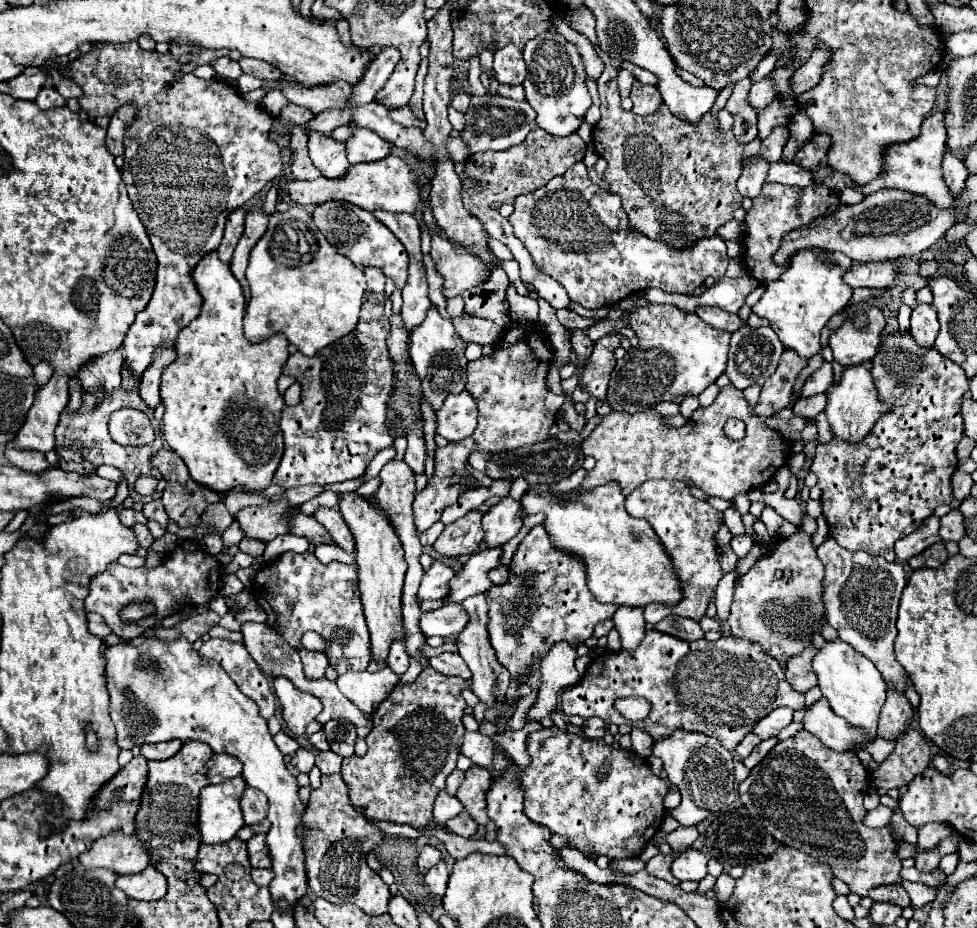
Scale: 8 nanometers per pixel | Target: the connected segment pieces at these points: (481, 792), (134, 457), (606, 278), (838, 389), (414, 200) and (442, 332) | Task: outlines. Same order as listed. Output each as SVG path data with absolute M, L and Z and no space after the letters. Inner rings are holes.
M470 766L466 772L466 780L462 782L460 790L456 792L458 800L462 800L466 812L482 826L488 824L486 814L486 792L490 790L492 774L488 768L482 766Z
M122 368L122 384L120 388L116 388L112 394L104 396L102 404L96 406L96 396L90 394L90 392L82 392L82 406L76 410L76 414L68 415L65 411L60 416L59 423L55 430L56 439L56 454L58 454L58 462L60 462L60 468L66 470L66 472L78 472L80 476L84 474L94 474L98 466L102 464L110 464L110 466L116 466L120 472L124 472L124 478L128 482L128 488L134 486L134 480L140 476L140 474L150 474L158 480L156 492L154 496L160 498L163 490L165 489L167 482L160 474L160 470L150 464L150 458L162 448L162 438L160 438L160 428L158 428L158 422L154 420L154 410L146 404L142 404L142 398L138 394L138 380L134 380L134 376L130 376L130 372L126 372L126 368ZM120 408L136 408L136 410L142 410L148 414L148 418L152 420L152 426L156 430L156 440L154 444L150 446L140 446L140 448L134 448L134 446L120 446L116 444L110 434L108 434L108 418L114 410L120 410Z
M584 162L574 164L574 168L568 168L568 172L564 172L562 176L552 178L546 186L530 194L518 196L514 200L514 212L508 220L514 226L514 234L530 252L538 270L542 274L552 276L556 282L560 282L566 288L570 300L590 310L602 308L602 306L616 306L620 300L652 286L664 292L688 294L688 292L694 292L710 276L720 280L728 266L726 244L718 236L698 240L694 248L670 248L668 244L642 236L642 232L630 226L628 216L620 206L620 196L614 196L602 190L600 186L596 186L590 180Z
M848 366L848 368L844 368L840 384L832 384L828 388L826 418L828 418L832 434L838 440L844 440L844 442L862 440L872 430L872 426L878 422L878 418L882 414L886 414L888 410L890 410L890 406L886 402L878 400L878 392L876 392L876 386L872 382L872 376L864 366Z
M386 156L384 160L378 162L366 162L366 164L356 164L350 168L350 172L338 180L330 180L330 178L316 178L312 182L304 182L304 180L290 180L284 188L286 196L300 204L300 206L318 206L330 200L342 200L342 202L350 202L358 208L364 210L390 210L390 212L408 212L414 214L422 202L420 198L420 180L416 176L416 172L412 170L412 166L408 166L402 158L398 156Z
M434 306L428 310L426 320L410 334L410 356L422 384L420 386L422 398L430 402L434 412L438 412L438 408L444 404L448 394L462 392L466 386L468 360L464 356L464 350L466 350L466 342L454 332L454 324L444 320Z

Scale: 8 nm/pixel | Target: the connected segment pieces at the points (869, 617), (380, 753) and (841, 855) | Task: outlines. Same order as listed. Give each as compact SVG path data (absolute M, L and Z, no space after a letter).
M826 538L816 556L824 564L822 578L822 598L826 622L838 632L838 636L848 642L854 650L864 654L880 670L886 684L892 684L900 694L906 692L906 672L894 658L894 638L896 638L896 616L902 588L906 586L904 568L896 562L886 562L882 556L872 556L868 552L850 552L834 538Z
M428 666L412 684L398 684L392 690L392 694L372 714L374 728L366 738L366 756L350 756L342 762L340 774L348 786L350 802L356 810L360 810L370 820L388 820L414 828L424 828L432 820L434 800L438 792L446 788L446 778L456 768L456 758L460 754L464 736L462 716L466 708L466 702L462 698L464 688L470 688L470 680L440 676L434 668Z
M802 730L794 738L788 738L784 742L778 742L770 754L752 768L750 776L740 782L738 792L742 804L748 808L748 812L762 820L766 832L770 832L780 844L802 850L822 864L828 864L836 878L844 880L850 888L850 892L858 894L860 898L868 896L868 890L882 884L900 884L900 858L896 856L898 848L898 836L892 832L890 826L884 828L866 828L862 824L862 818L866 814L862 806L862 798L870 786L868 770L864 770L862 762L854 752L838 754L830 748L826 748L814 734Z

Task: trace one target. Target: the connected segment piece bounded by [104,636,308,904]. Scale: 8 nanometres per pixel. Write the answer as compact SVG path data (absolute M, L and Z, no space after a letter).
M146 636L144 642L138 646L132 646L130 642L108 646L104 648L104 656L108 660L106 682L108 682L108 692L110 692L110 716L118 732L118 738L116 738L118 746L132 748L132 746L142 746L148 742L164 742L164 740L178 738L178 740L204 742L216 754L226 752L230 756L236 756L244 764L242 778L246 780L246 784L264 792L270 804L268 820L272 822L272 828L266 834L266 842L268 842L268 850L274 862L272 866L274 880L270 884L272 900L284 898L290 904L294 904L298 898L302 898L308 890L306 866L304 866L306 852L304 852L304 840L300 838L304 834L304 828L302 828L304 806L298 800L296 778L286 770L284 756L276 748L272 734L268 732L266 720L258 714L258 706L238 690L232 678L218 664L210 664L208 660L202 660L202 656L198 656L198 652L192 650L192 644L186 638L176 638L168 642L158 636Z

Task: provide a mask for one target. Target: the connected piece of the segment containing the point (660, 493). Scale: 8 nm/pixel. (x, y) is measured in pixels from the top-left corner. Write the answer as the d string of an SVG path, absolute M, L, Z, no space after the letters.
M650 480L640 488L636 488L626 498L626 510L634 518L648 520L654 532L660 536L666 552L672 558L672 564L678 572L684 592L684 598L678 606L664 606L664 604L646 606L644 608L646 622L656 624L670 614L692 618L698 622L706 612L706 606L718 586L718 580L722 578L715 535L724 524L723 513L714 510L708 502L696 500L684 482L670 482L670 480Z

